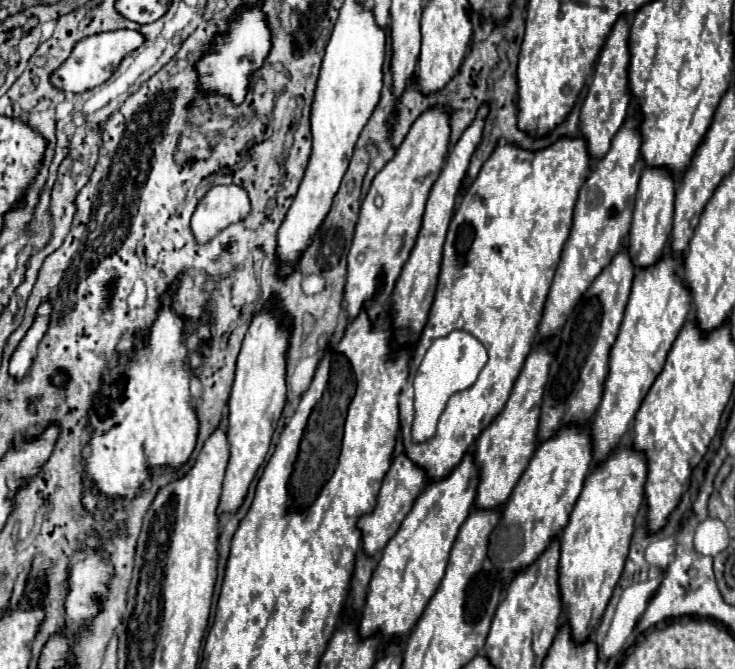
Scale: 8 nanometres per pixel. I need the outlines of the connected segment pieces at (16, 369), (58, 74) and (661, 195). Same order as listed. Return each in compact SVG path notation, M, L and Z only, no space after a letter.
M44 303L38 309L38 317L34 321L34 325L30 327L30 331L26 333L26 337L20 341L16 353L10 359L10 375L16 379L22 379L22 375L28 371L34 355L36 355L36 347L40 343L40 339L44 337L46 329L48 329L48 321L50 321L50 305Z
M118 29L118 31L108 31L108 33L98 33L92 37L86 37L76 43L72 49L72 55L66 59L62 67L58 67L52 75L54 87L58 87L64 93L82 93L88 89L94 89L102 85L104 81L110 79L110 75L118 69L122 59L136 51L146 37L140 31L130 31L130 29Z
M646 167L640 177L638 193L636 193L636 209L634 221L628 237L628 255L632 257L632 265L636 269L648 269L660 261L660 253L664 253L670 231L672 231L672 215L674 215L674 179L664 169Z

